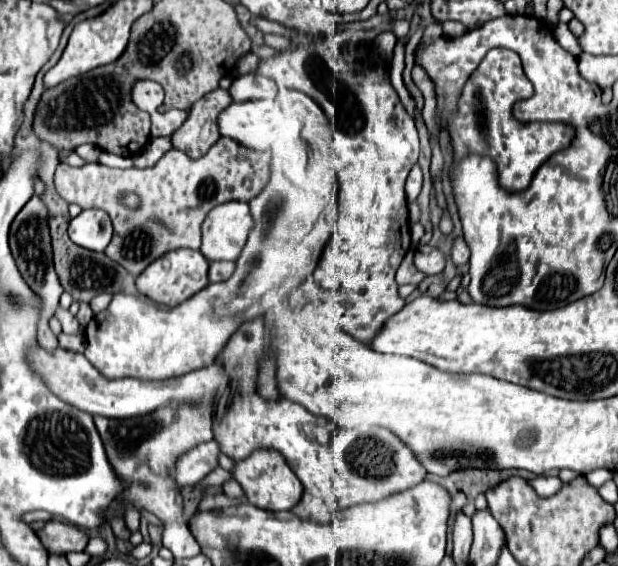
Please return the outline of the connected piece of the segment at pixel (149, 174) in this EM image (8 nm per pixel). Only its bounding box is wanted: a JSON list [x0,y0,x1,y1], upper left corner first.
[54,138,270,276]

